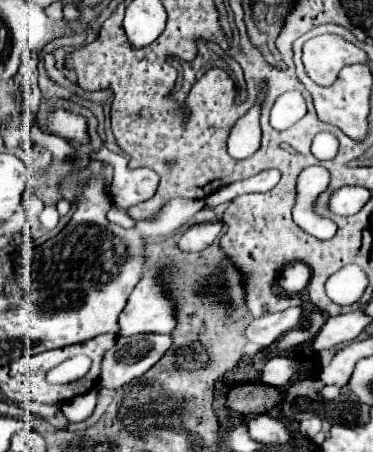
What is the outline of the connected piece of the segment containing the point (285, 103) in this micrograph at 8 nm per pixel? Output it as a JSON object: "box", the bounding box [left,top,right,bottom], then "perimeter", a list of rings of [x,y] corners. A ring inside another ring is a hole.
{"box":[270,92,307,130],"perimeter":[[[285,92],[283,96],[279,96],[271,110],[270,124],[275,130],[287,130],[305,112],[307,112],[305,98],[299,92]]]}

